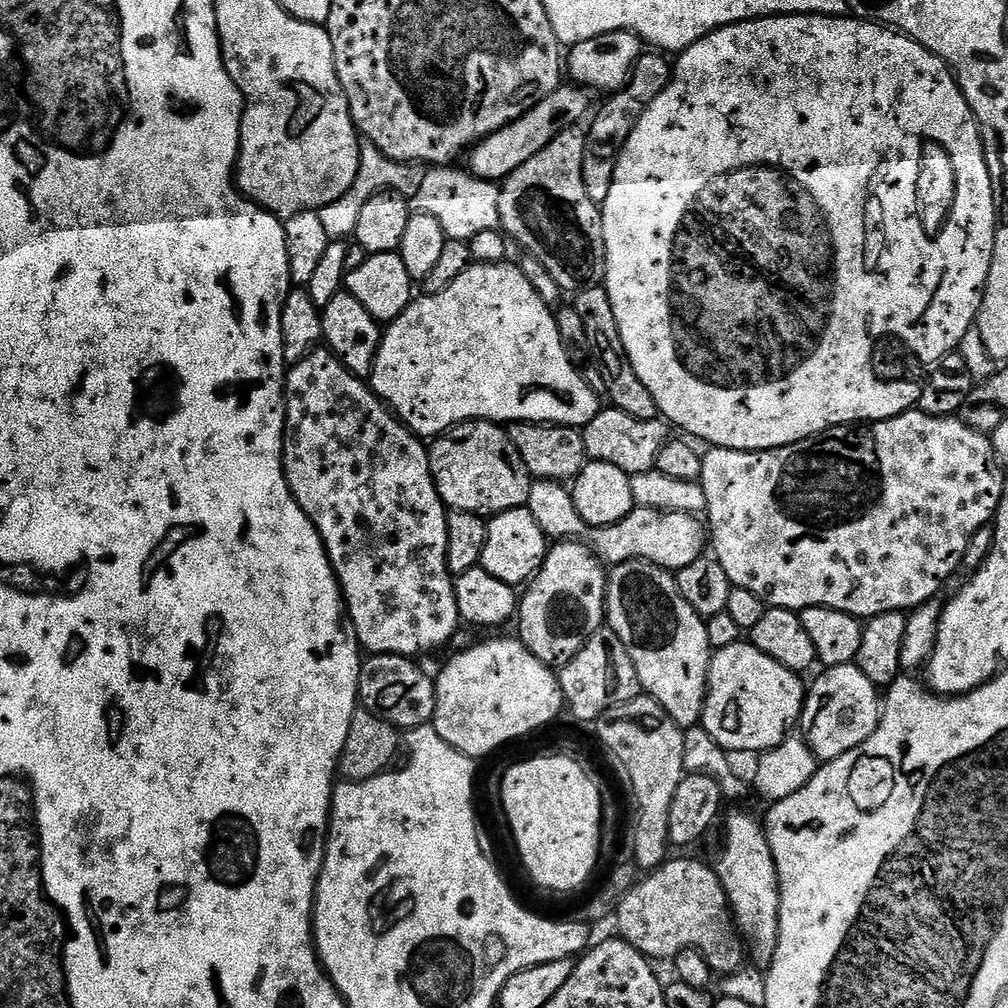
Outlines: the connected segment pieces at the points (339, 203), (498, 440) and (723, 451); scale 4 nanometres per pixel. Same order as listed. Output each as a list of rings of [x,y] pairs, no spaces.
[[[370,143],[363,145],[360,153],[360,169],[346,194],[338,198],[333,204],[327,204],[325,208],[317,211],[320,221],[331,241],[346,240],[353,237],[358,226],[359,215],[362,214],[362,206],[374,198],[379,192],[399,192],[411,198],[422,185],[425,169],[414,164],[400,164],[396,160],[386,158],[386,154],[380,152],[378,146]]]
[[[468,420],[465,424],[457,424],[443,436],[435,437],[428,448],[428,461],[438,494],[445,508],[451,511],[491,518],[506,510],[525,507],[530,498],[534,477],[526,470],[518,446],[514,446],[509,438],[508,428],[490,420]]]
[[[909,410],[889,420],[831,428],[820,436],[761,452],[713,447],[707,451],[703,453],[698,488],[700,492],[704,491],[704,504],[708,507],[706,524],[710,529],[710,548],[714,559],[720,563],[722,570],[726,570],[733,586],[758,594],[758,598],[762,598],[769,608],[833,608],[857,618],[871,618],[883,612],[907,613],[908,608],[916,608],[939,594],[940,587],[963,562],[976,531],[993,523],[1006,494],[1001,461],[997,460],[991,439],[985,433],[983,436],[978,429],[963,424],[956,416],[931,416],[919,410]]]

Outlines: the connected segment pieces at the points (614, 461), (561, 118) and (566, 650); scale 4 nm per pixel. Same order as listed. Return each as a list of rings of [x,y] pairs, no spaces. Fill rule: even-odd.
[[[611,406],[601,407],[600,413],[582,431],[589,461],[610,462],[610,466],[618,466],[618,470],[631,477],[653,471],[662,446],[670,439],[669,425],[663,419],[630,418],[630,414]]]
[[[571,87],[555,88],[547,98],[538,102],[538,106],[534,106],[522,118],[490,134],[485,140],[475,145],[470,152],[470,157],[472,156],[471,174],[478,179],[503,182],[514,170],[518,170],[518,166],[530,162],[530,158],[534,158],[534,154],[542,151],[558,133],[563,132],[566,128],[577,127],[581,123],[580,119],[584,115],[585,117],[589,115],[589,93],[583,87]]]
[[[556,542],[548,549],[540,571],[527,585],[528,593],[518,600],[518,638],[543,664],[563,666],[568,664],[590,642],[595,632],[606,624],[606,597],[608,595],[608,572],[599,556],[584,542]]]

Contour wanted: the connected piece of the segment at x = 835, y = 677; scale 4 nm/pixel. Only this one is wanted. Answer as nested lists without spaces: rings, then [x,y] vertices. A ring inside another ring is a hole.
[[[855,662],[824,668],[821,673],[807,689],[798,728],[817,761],[827,762],[854,750],[874,734],[880,721],[882,696]]]

